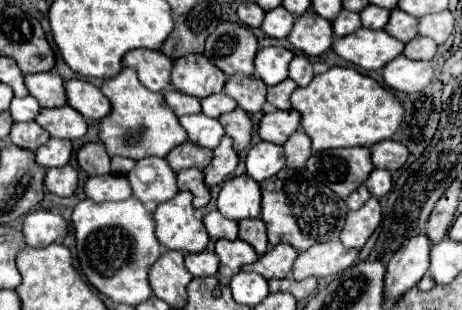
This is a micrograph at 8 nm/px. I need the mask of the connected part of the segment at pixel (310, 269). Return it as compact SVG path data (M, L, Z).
M340 240L316 244L298 254L292 266L292 278L304 280L308 276L324 278L350 268L358 258L358 250L346 250Z

